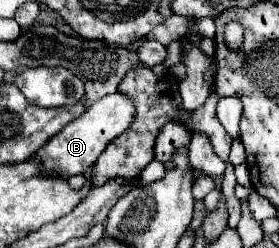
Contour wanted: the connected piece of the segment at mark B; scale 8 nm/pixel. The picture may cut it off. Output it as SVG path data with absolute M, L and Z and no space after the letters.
M115 92L111 96L105 96L99 102L95 102L83 116L79 116L77 120L67 124L55 138L51 138L35 154L35 158L43 160L45 170L49 170L51 174L57 174L61 178L69 178L69 176L87 172L97 162L99 154L107 148L107 144L129 130L133 118L135 118L135 104L131 98L127 98L127 94Z

